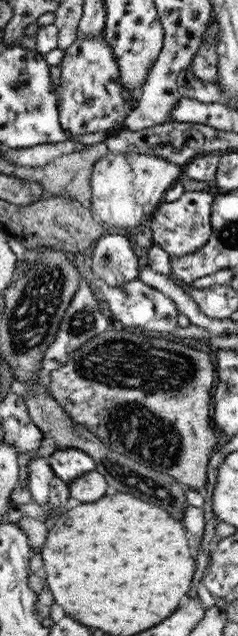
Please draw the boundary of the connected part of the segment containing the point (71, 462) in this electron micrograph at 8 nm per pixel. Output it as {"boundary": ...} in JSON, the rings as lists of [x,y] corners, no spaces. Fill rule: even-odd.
{"boundary":[[[74,448],[57,449],[48,459],[50,468],[66,484],[80,478],[80,475],[96,468],[94,459],[82,450]]]}

